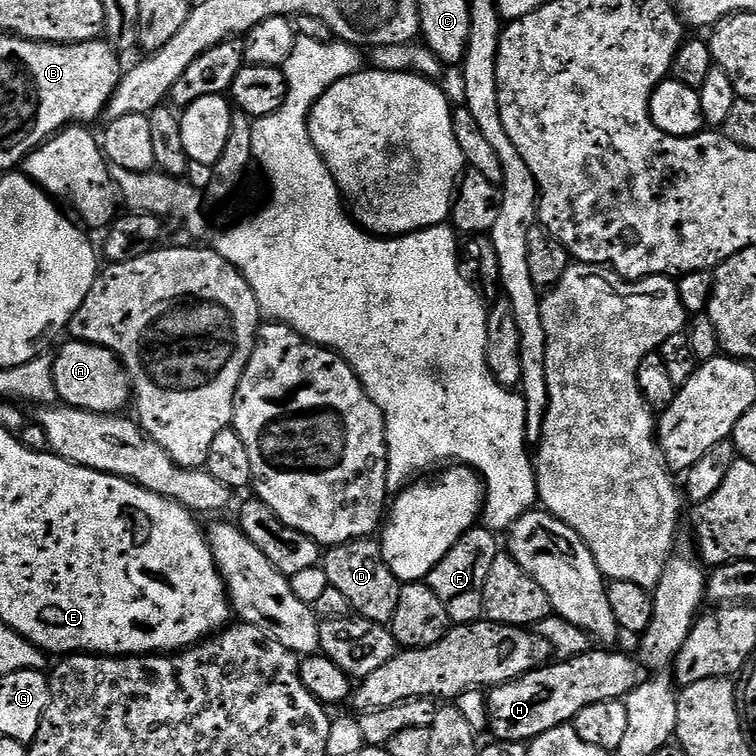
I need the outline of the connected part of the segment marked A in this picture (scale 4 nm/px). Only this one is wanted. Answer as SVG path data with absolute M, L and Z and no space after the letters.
M69 339L59 345L60 353L54 356L54 386L56 395L69 408L81 408L87 412L120 414L130 404L128 372L120 359L110 350L97 344L83 344Z

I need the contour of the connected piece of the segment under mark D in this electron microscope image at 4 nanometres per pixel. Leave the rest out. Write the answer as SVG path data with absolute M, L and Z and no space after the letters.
M365 538L333 544L323 553L322 567L328 579L328 587L345 596L346 602L350 602L353 613L359 619L391 625L394 610L398 610L402 581L392 573L390 566L386 566L379 539Z

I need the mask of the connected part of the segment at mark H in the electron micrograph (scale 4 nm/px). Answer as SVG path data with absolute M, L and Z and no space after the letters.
M593 650L572 660L545 663L517 680L497 684L487 693L488 719L493 737L496 740L531 742L546 734L546 730L554 730L563 724L571 725L578 710L594 702L627 698L642 679L641 665L633 657L632 661L620 652L612 652L616 650L600 651L604 652Z

